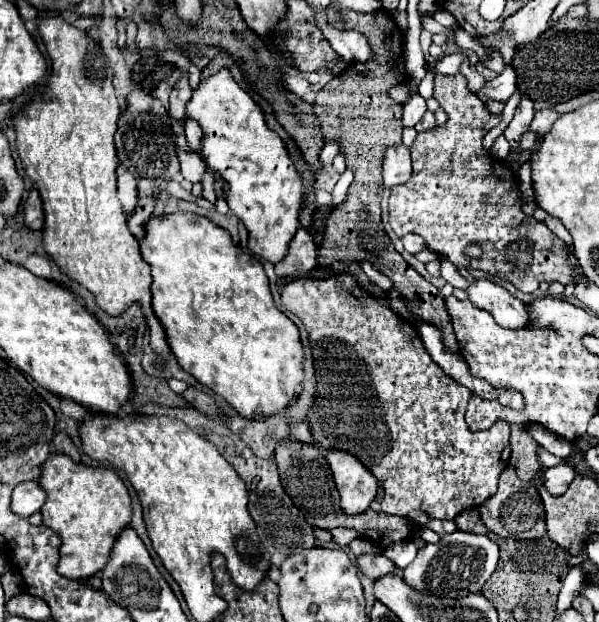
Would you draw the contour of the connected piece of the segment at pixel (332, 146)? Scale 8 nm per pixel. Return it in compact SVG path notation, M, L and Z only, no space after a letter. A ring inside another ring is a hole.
M330 140L328 144L324 144L324 148L322 148L322 164L324 166L328 166L328 164L332 164L332 158L340 152L340 146L338 146L340 142L334 142L334 140Z

